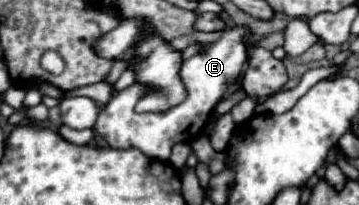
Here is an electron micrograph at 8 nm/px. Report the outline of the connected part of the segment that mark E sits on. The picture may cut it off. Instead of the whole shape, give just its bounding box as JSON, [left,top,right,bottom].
[95,27,249,163]

